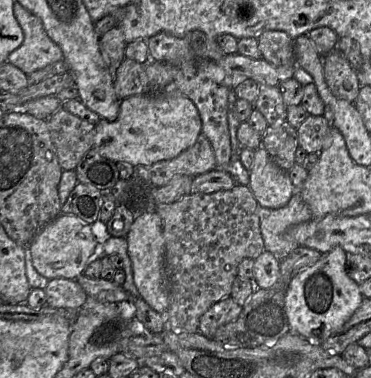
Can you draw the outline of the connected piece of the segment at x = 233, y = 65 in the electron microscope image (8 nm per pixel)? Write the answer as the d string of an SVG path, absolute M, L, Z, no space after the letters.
M238 53L225 55L217 64L224 71L221 84L232 90L246 79L253 79L259 85L279 86L293 78L295 71L295 66L274 66L263 58L253 59Z

